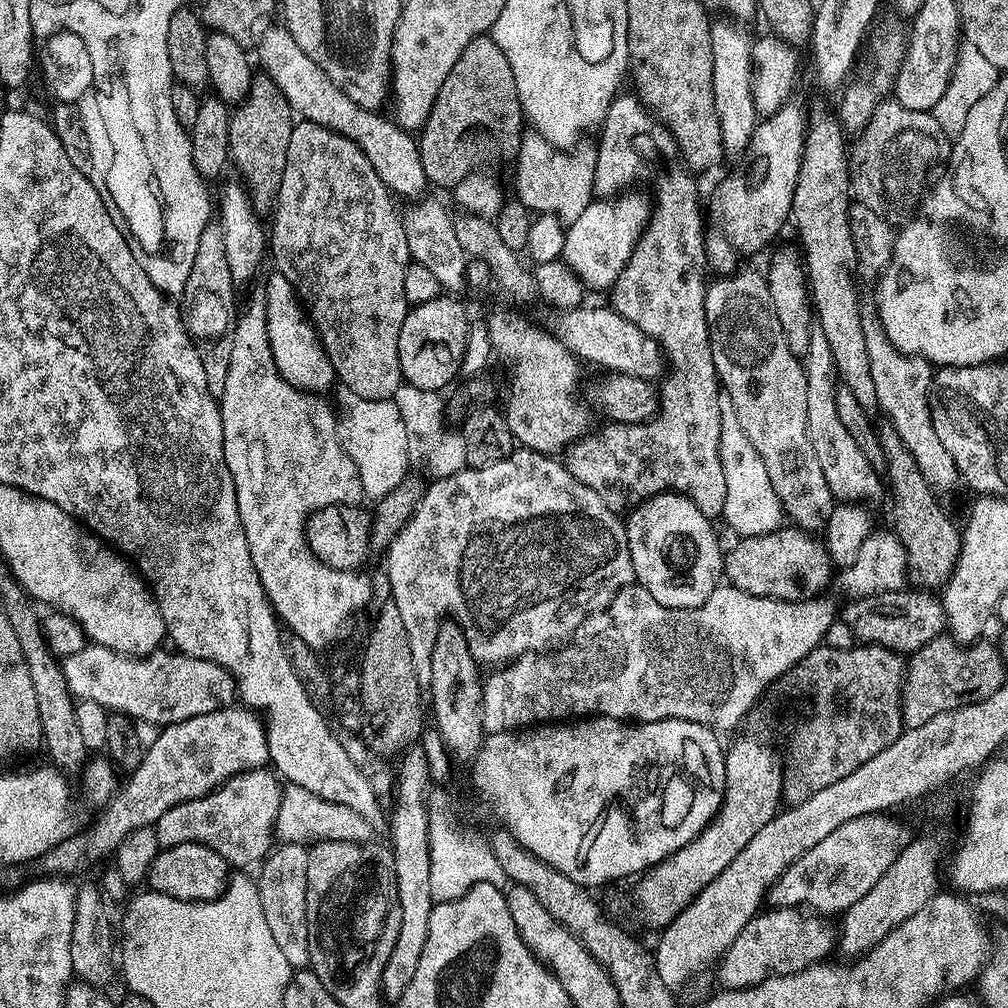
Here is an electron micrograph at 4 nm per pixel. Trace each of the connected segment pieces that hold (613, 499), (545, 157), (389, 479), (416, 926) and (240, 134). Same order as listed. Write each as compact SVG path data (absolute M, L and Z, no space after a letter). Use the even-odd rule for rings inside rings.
M672 172L658 177L652 217L636 243L634 254L630 254L630 262L610 289L611 307L622 314L622 318L634 322L638 330L657 340L670 365L670 375L658 388L658 415L644 424L605 423L601 432L593 431L585 435L566 452L569 474L578 478L582 486L590 486L590 490L594 490L598 498L602 498L602 502L606 502L606 506L617 514L627 513L633 506L657 496L659 492L679 492L681 496L693 500L708 520L716 522L724 515L726 474L720 457L722 385L716 374L706 322L706 279L700 273L700 267L706 264L706 220L704 224L700 217L699 200L700 192L690 177L675 176Z
M535 130L525 133L521 137L520 149L514 162L516 170L512 176L513 189L520 187L520 180L552 180L552 208L560 208L557 217L566 224L576 221L583 210L586 210L586 206L592 203L596 192L593 186L596 151L590 146L583 148L571 154L565 149L553 146L548 139Z
M343 386L337 387L335 392L340 443L348 451L350 459L356 463L364 496L367 499L370 498L369 501L375 502L386 494L390 494L390 490L397 488L409 475L410 453L406 422L402 422L402 414L398 410L395 399L358 398L354 390ZM338 403L340 403L340 408Z
M413 746L401 755L396 766L395 795L390 814L390 847L395 858L395 878L398 886L399 908L402 922L399 923L397 941L390 958L383 968L381 991L385 1000L399 1002L410 979L418 968L422 947L429 934L429 922L435 904L430 894L429 818L427 800L432 790L431 772L423 747Z
M258 72L253 75L247 96L235 107L228 121L230 126L230 160L241 172L248 196L256 211L264 214L276 202L282 186L282 174L286 174L286 150L290 146L290 134L294 123L294 111L286 96L269 75Z

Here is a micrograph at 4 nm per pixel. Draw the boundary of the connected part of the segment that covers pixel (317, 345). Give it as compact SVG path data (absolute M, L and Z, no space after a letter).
M273 271L271 275L268 285L262 289L262 295L266 306L266 326L270 338L270 350L280 371L280 377L304 392L327 393L327 388L333 387L336 372L332 368L324 345L321 344L320 337L316 335L316 329L313 328L312 321L308 319L291 282L280 272Z

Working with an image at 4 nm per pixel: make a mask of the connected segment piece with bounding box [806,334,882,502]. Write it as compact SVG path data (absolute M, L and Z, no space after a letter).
M822 334L813 335L812 341L810 342L810 350L808 351L806 357L806 419L810 421L810 442L814 442L814 451L818 454L818 463L822 465L822 474L826 474L826 482L830 486L833 497L840 502L869 502L880 492L880 478L882 482L882 476L879 476L877 465L872 463L870 457L864 452L863 446L860 444L857 433L851 432L848 429L848 424L846 421L840 417L840 404L836 401L836 384L838 388L838 371L836 368L836 362L834 360L834 354L831 353L831 348L828 345L826 338Z

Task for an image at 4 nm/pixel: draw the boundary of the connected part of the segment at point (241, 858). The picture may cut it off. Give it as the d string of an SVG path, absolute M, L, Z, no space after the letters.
M267 767L255 768L230 778L202 798L170 806L170 810L166 810L166 814L162 814L154 826L156 837L161 849L182 843L198 843L216 851L230 866L256 866L274 847L281 799L282 784L277 773Z

